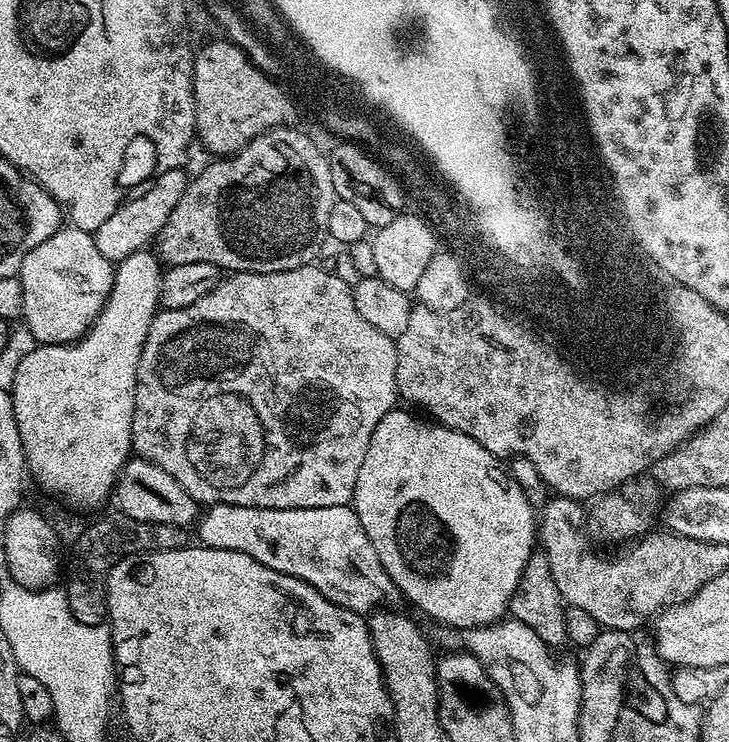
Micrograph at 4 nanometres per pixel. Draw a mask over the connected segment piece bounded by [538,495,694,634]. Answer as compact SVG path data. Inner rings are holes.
M557 495L549 499L538 516L538 544L550 562L550 574L554 574L554 586L558 586L565 605L578 610L586 610L590 618L600 623L601 629L617 628L629 634L635 633L639 624L653 619L661 610L692 597L692 552L693 541L675 535L667 530L645 534L631 545L628 556L620 552L617 556L596 556L592 549L593 541L586 531L586 512L581 501L570 500L567 496Z

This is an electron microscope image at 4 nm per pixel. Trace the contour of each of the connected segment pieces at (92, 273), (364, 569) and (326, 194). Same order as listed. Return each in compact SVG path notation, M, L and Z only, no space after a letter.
M61 227L46 242L34 246L20 263L23 323L40 344L70 344L79 340L99 318L112 289L113 275L113 261L102 256L93 233Z
M214 504L205 512L208 513L201 518L196 528L200 535L199 543L203 547L225 548L246 554L262 562L262 566L270 566L270 570L278 570L314 586L314 590L321 592L330 602L351 612L368 614L387 605L384 604L387 600L397 599L394 582L390 574L386 574L382 558L378 558L374 542L366 538L366 530L362 530L362 522L355 507L343 504L325 508L251 508L237 504Z
M281 126L279 128L269 128L267 132L253 138L240 152L235 152L233 156L213 159L213 164L208 164L195 177L189 179L188 188L184 192L184 197L174 206L170 218L166 218L166 226L156 235L154 241L154 252L165 265L182 266L186 262L210 262L215 268L223 270L225 273L234 272L281 272L282 270L294 270L304 264L312 264L315 256L319 254L320 247L324 240L329 239L328 223L330 222L330 210L334 202L338 199L331 181L331 166L329 157L320 153L320 148L304 132L299 132L296 128Z

